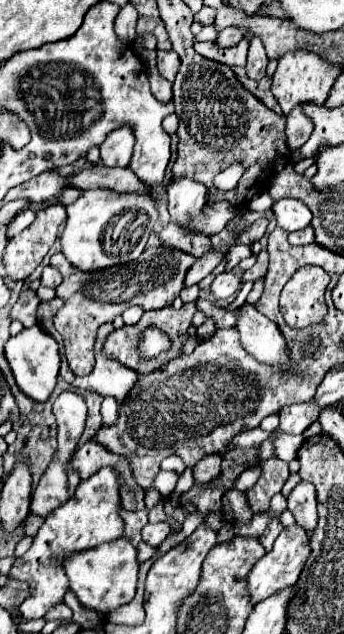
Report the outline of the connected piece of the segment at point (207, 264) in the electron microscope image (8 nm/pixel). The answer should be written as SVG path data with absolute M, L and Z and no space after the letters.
M214 249L212 253L200 257L200 259L190 267L190 271L186 273L186 281L184 281L184 285L188 287L188 285L196 285L196 283L200 283L208 273L212 273L212 269L222 261L222 257L224 257L224 253L222 253L222 251L216 251L216 249Z

